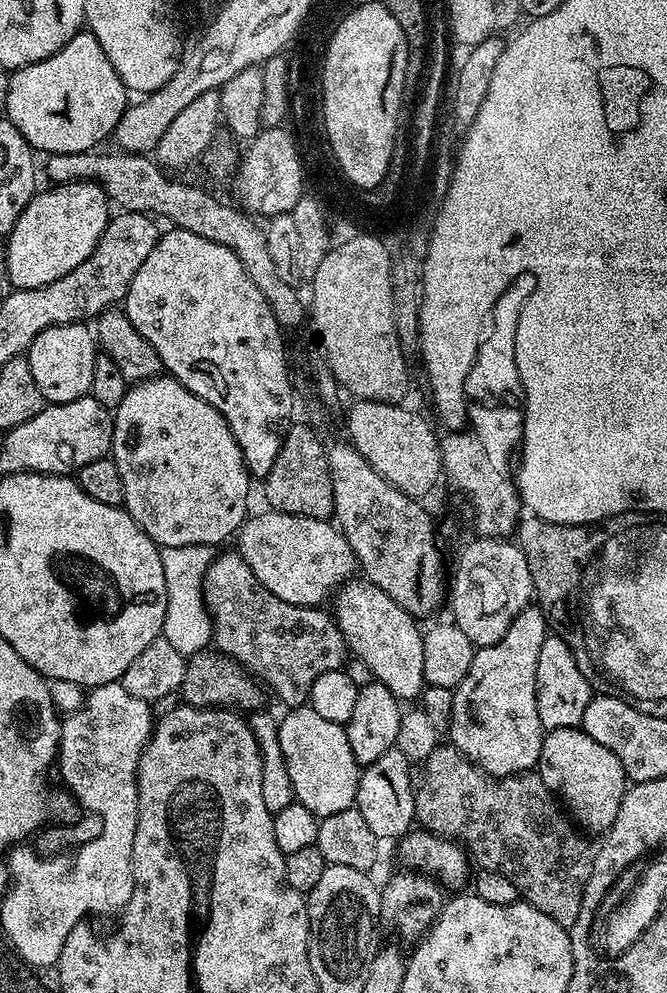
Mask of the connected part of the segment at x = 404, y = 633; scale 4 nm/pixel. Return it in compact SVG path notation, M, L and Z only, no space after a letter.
M353 578L347 584L341 584L335 593L336 624L342 630L348 643L349 653L366 662L375 679L386 686L401 702L412 700L426 688L422 670L424 637L419 628L417 617L410 615L390 594L378 590L366 578Z

